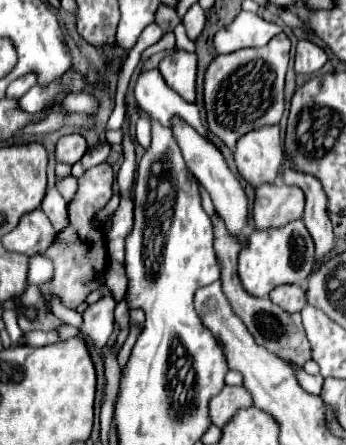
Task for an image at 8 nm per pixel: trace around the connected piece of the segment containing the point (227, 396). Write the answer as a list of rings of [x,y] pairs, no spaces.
[[[226,385],[218,395],[214,395],[210,399],[210,417],[212,423],[218,427],[224,427],[240,409],[250,409],[252,397],[248,395],[248,391],[244,391],[244,387],[232,387]]]

